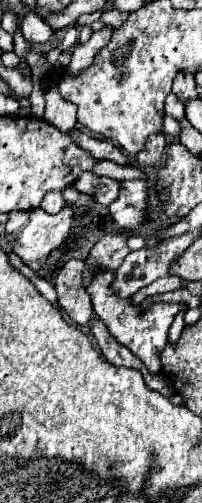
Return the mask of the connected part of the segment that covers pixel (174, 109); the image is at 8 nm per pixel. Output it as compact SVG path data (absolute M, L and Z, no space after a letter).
M170 92L165 101L164 113L180 121L185 117L185 105Z

